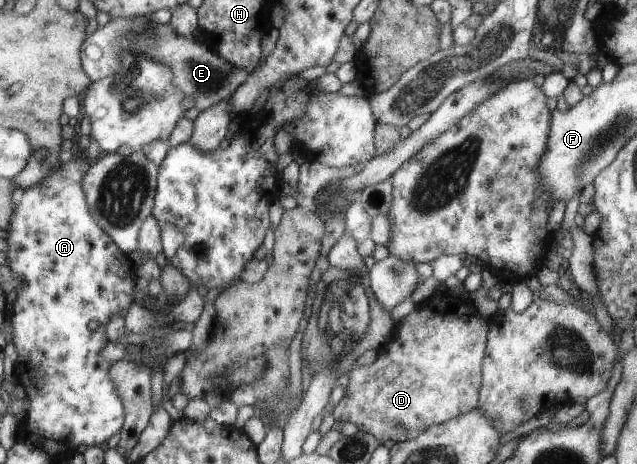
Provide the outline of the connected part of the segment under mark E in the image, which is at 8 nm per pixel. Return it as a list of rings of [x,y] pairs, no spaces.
[[[149,16],[109,19],[104,27],[96,28],[91,35],[83,39],[83,50],[88,44],[93,43],[101,51],[101,56],[97,60],[87,58],[82,52],[82,67],[92,82],[112,76],[121,67],[118,53],[122,49],[130,49],[129,52],[168,65],[172,69],[172,84],[176,90],[184,96],[192,97],[195,101],[194,106],[199,111],[223,98],[229,98],[235,88],[245,81],[246,71],[225,61],[213,47],[205,46],[202,41],[199,43],[195,38],[180,38],[168,23],[164,25],[149,23]]]

